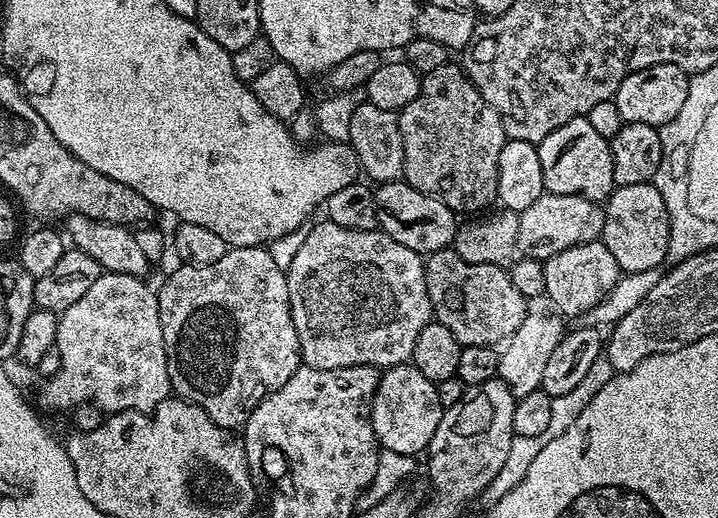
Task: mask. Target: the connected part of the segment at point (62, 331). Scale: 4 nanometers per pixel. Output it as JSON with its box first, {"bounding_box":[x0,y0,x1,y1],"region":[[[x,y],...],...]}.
{"bounding_box":[40,272,172,414],"region":[[[104,272],[98,282],[94,282],[78,302],[74,302],[74,306],[59,313],[56,347],[60,350],[60,366],[56,373],[43,381],[40,400],[46,407],[71,410],[80,403],[92,403],[108,414],[151,413],[161,402],[169,399],[172,383],[162,338],[160,302],[157,293],[153,289],[151,292],[144,283],[138,276]]]}

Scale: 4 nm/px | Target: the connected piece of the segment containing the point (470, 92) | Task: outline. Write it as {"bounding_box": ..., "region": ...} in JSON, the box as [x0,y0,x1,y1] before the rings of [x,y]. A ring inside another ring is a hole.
{"bounding_box":[398,62,506,214],"region":[[[449,62],[438,66],[438,70],[423,73],[420,93],[406,107],[400,109],[398,115],[404,151],[404,183],[438,198],[457,214],[483,213],[489,207],[487,204],[496,200],[498,154],[502,152],[506,137],[500,115],[468,81],[463,67],[459,63]]]}

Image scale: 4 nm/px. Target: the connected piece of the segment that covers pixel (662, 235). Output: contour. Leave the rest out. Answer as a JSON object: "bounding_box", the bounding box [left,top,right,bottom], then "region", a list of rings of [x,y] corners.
{"bounding_box":[602,183,670,273],"region":[[[655,183],[613,187],[603,210],[602,239],[610,254],[614,254],[614,262],[618,262],[621,273],[660,268],[667,261],[670,218],[666,202],[662,202],[662,194],[656,189]]]}

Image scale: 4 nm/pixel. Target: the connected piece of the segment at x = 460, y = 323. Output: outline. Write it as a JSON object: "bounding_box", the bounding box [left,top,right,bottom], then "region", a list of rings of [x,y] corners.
{"bounding_box":[424,247,526,346],"region":[[[446,247],[424,260],[424,277],[435,319],[454,334],[461,346],[499,345],[522,324],[526,301],[514,290],[514,282],[510,282],[501,265],[466,262],[451,247]]]}

